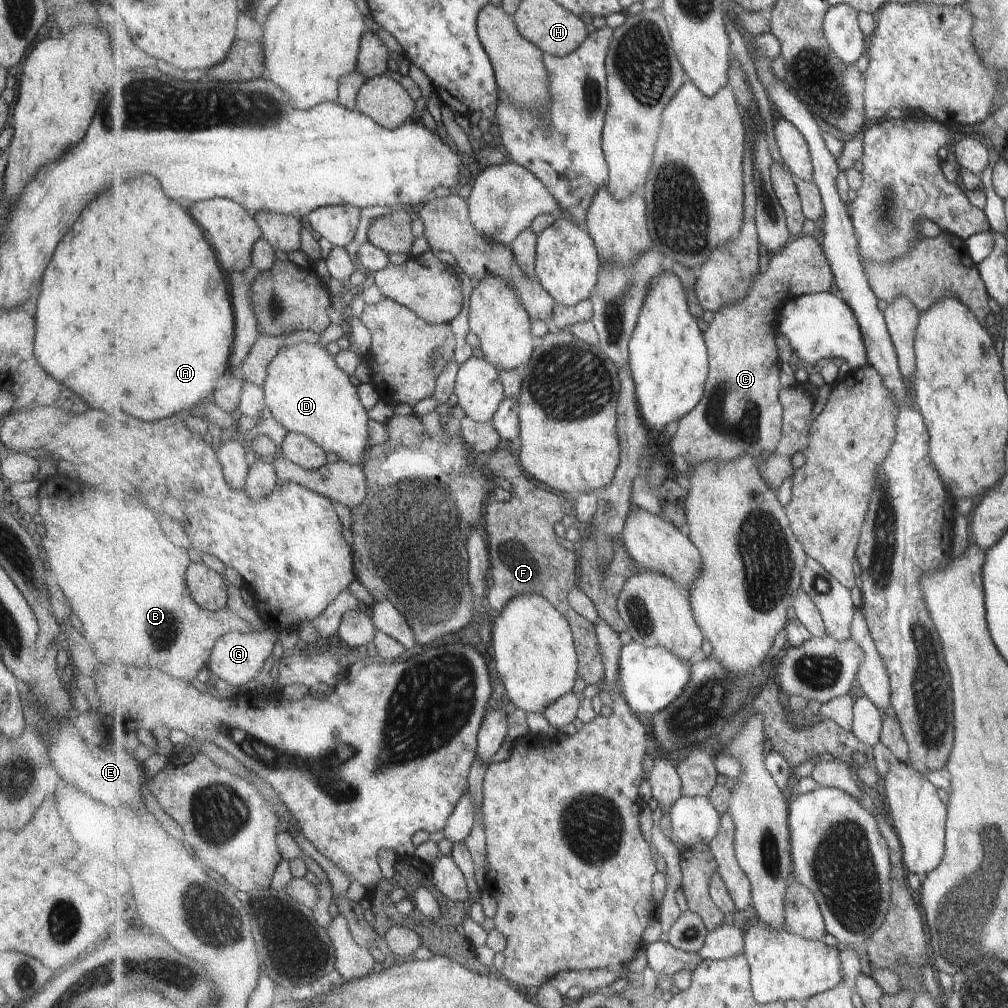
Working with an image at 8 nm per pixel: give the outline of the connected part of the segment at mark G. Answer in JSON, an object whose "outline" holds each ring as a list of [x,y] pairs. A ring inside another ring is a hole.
{"outline":[[[271,628],[264,629],[259,633],[229,633],[223,636],[214,647],[208,668],[211,670],[213,678],[219,678],[239,689],[247,682],[258,679],[263,666],[273,654],[277,640],[279,640],[279,634]]]}

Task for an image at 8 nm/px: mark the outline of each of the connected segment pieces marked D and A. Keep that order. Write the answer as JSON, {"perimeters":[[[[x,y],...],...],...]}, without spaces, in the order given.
{"perimeters":[[[[301,342],[285,350],[281,350],[271,366],[269,366],[267,382],[265,382],[266,406],[272,416],[287,428],[288,433],[296,433],[311,438],[329,455],[345,460],[353,466],[363,466],[363,460],[369,444],[369,414],[361,404],[358,388],[353,386],[350,376],[347,375],[335,362],[326,348],[317,344]]],[[[137,176],[135,180],[127,184],[115,184],[101,194],[97,194],[95,200],[91,200],[79,214],[77,222],[65,232],[61,242],[54,249],[51,259],[48,261],[41,278],[41,290],[37,298],[37,306],[33,315],[35,322],[33,332],[32,352],[41,370],[51,376],[55,382],[65,384],[69,390],[73,390],[77,396],[81,396],[87,406],[99,408],[105,412],[127,412],[141,420],[161,420],[177,412],[194,413],[200,404],[210,399],[217,388],[217,381],[221,376],[229,372],[229,356],[233,352],[233,340],[236,336],[236,317],[231,304],[232,295],[227,288],[227,280],[223,276],[220,261],[217,260],[213,248],[207,244],[201,228],[197,222],[167,194],[163,192],[163,186],[153,176]]]]}

